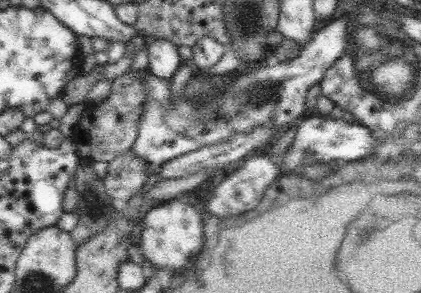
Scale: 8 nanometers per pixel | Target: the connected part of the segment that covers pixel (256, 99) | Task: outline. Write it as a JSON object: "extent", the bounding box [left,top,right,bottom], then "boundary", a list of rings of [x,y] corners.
{"extent":[121,17,348,218],"boundary":[[[341,17],[320,24],[311,40],[300,48],[299,55],[293,59],[281,61],[274,53],[269,52],[267,58],[255,63],[252,68],[240,69],[235,79],[231,79],[229,87],[227,81],[220,81],[221,75],[215,75],[206,82],[206,77],[210,74],[197,70],[185,86],[184,95],[181,95],[179,103],[173,102],[171,98],[171,78],[160,78],[150,71],[147,72],[147,102],[143,104],[143,112],[139,116],[138,135],[131,149],[135,157],[149,163],[152,175],[141,188],[141,194],[131,198],[127,208],[121,213],[128,218],[138,215],[143,204],[142,193],[155,185],[155,179],[163,163],[180,157],[185,152],[221,144],[236,134],[249,134],[252,131],[251,127],[255,125],[277,123],[277,127],[283,127],[298,123],[307,116],[305,101],[309,89],[320,83],[325,71],[345,53],[348,45],[345,43],[347,21],[347,17]]]}

